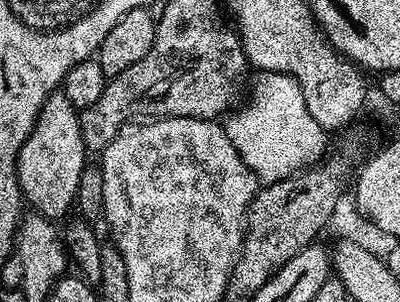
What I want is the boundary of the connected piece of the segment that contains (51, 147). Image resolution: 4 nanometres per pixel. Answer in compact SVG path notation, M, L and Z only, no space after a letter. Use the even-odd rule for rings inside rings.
M63 92L51 94L44 101L42 112L16 157L16 175L23 201L27 205L29 202L31 209L41 218L67 219L68 209L72 210L77 205L79 181L89 158L89 151L85 150L82 140L80 115L76 106L70 104Z

